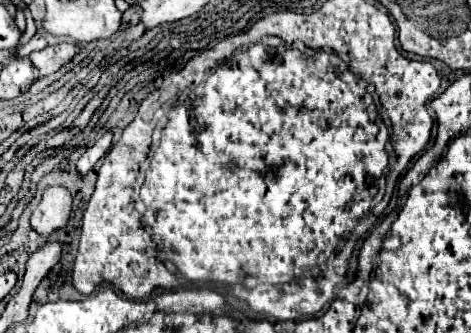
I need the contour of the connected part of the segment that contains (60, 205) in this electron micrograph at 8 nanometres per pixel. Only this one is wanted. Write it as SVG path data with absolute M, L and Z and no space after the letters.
M47 186L31 214L31 226L41 234L65 226L71 216L71 194L63 186Z

